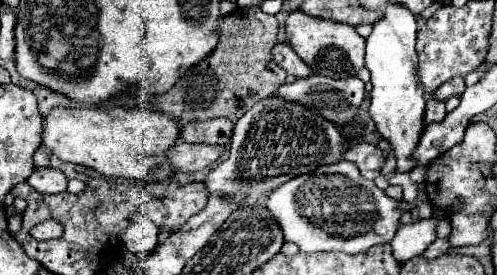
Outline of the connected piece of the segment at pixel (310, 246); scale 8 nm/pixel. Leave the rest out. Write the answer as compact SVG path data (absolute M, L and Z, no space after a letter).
M353 162L321 166L311 174L291 178L267 198L267 210L277 218L287 242L299 246L303 254L311 252L365 252L375 244L391 242L405 212L403 204L389 198L371 180L363 178Z

